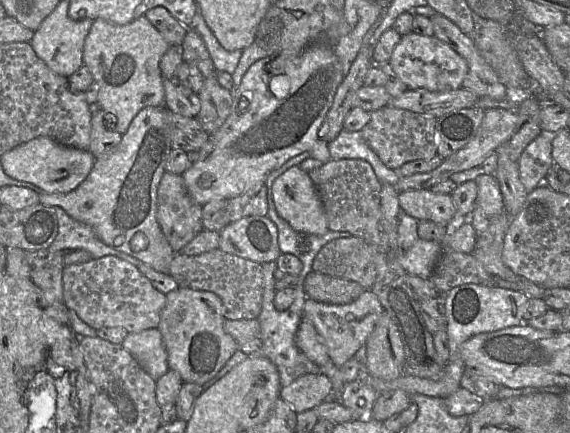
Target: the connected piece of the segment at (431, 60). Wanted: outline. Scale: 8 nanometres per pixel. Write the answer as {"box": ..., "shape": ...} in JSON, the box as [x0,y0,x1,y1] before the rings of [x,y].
{"box":[389,32,468,92],"shape":[[[415,32],[401,36],[389,61],[398,78],[409,90],[426,89],[431,92],[448,92],[462,87],[468,65],[454,49],[434,36]]]}

